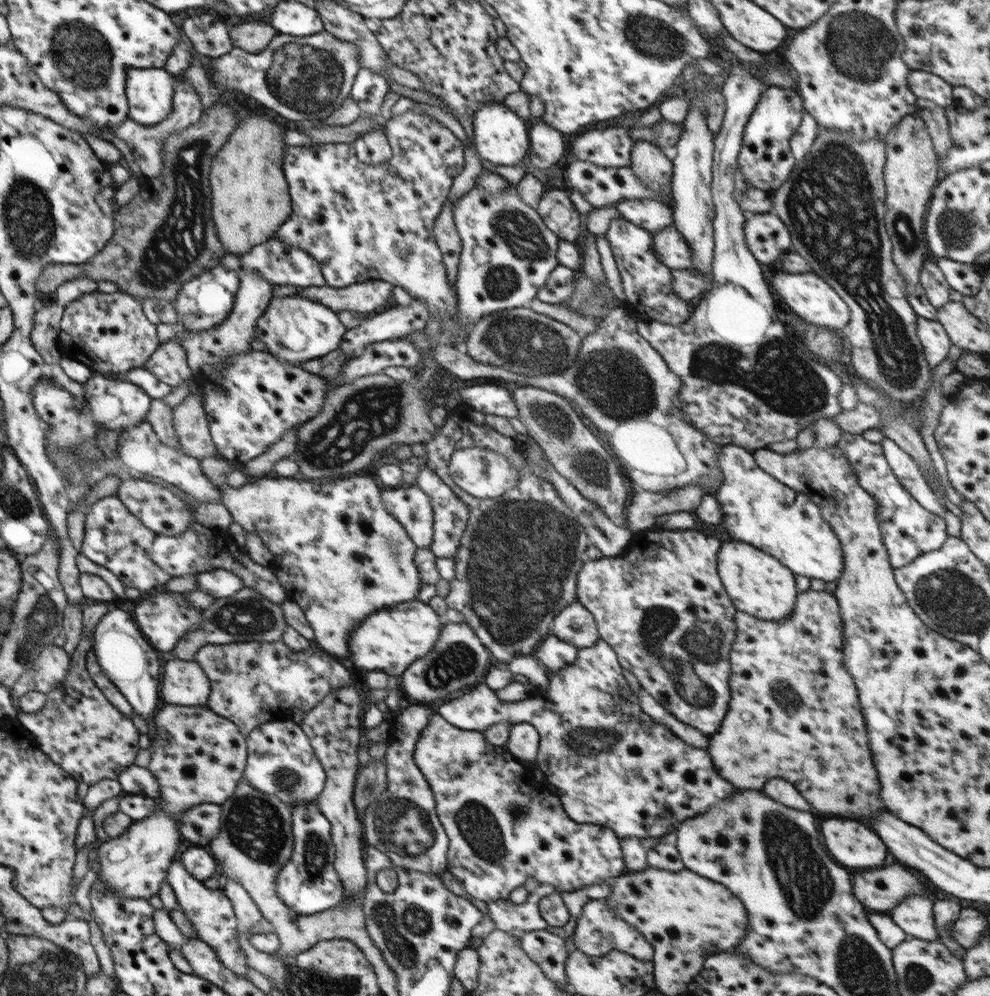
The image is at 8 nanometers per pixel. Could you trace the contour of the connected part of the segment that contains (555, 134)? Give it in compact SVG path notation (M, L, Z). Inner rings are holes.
M543 119L531 120L529 132L531 146L527 161L536 168L547 169L566 156L567 145L564 134L548 126Z

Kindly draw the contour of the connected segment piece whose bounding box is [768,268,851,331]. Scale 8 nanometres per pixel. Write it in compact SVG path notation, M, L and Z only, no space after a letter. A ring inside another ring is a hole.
M809 269L802 273L789 273L788 271L777 271L768 283L770 288L784 300L785 304L790 306L794 314L804 318L810 324L826 326L826 328L838 329L845 331L850 321L850 308L838 294L822 280L818 274Z

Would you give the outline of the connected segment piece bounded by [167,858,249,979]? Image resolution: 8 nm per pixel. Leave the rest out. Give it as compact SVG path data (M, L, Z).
M176 858L173 864L170 864L169 878L167 883L172 887L178 905L182 907L183 913L192 922L198 939L208 943L216 950L220 962L224 964L227 970L230 970L236 977L247 979L249 960L246 959L246 952L242 951L242 946L238 943L238 919L233 910L233 904L225 895L223 890L207 888L203 881L193 877L182 864L181 858Z

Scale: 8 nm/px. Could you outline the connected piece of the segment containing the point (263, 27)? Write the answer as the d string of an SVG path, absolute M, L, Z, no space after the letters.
M246 22L239 26L232 25L229 38L233 47L258 53L264 51L279 34L268 22Z

